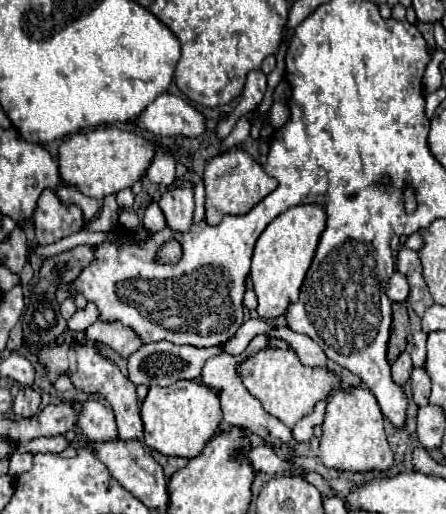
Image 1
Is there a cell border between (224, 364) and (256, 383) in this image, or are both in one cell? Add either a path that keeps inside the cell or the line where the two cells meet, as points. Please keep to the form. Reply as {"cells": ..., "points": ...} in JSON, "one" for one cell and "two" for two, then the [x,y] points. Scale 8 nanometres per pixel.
{"cells":"two","points":[[268,347],[244,360],[237,371],[248,392],[262,403],[262,408],[268,414],[274,416],[274,418],[281,420],[292,430]]}

